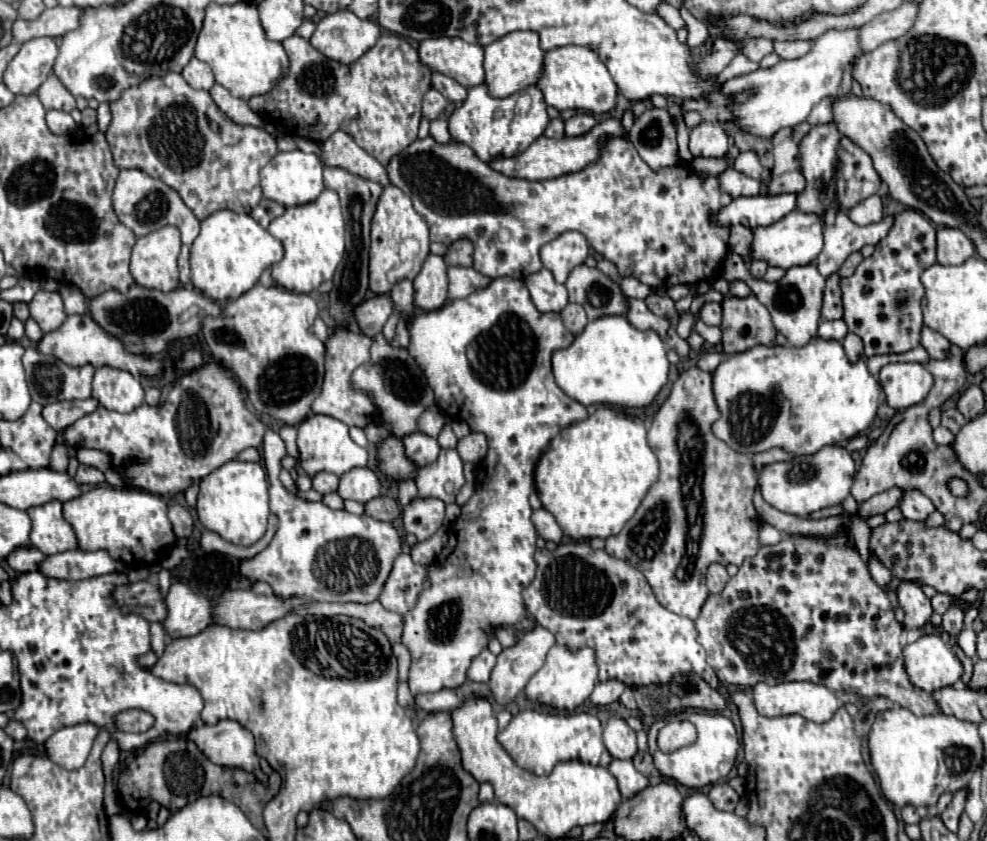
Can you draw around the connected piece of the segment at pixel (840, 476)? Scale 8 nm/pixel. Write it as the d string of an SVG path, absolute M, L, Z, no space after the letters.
M827 445L815 455L793 457L791 461L763 467L759 471L759 487L763 499L775 509L805 517L823 507L839 505L849 495L853 475L855 475L855 461L851 453L843 445Z

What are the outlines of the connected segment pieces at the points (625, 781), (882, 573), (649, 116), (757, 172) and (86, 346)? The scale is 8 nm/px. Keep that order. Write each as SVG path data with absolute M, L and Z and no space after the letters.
M613 759L609 763L609 773L613 773L613 777L617 777L617 785L621 789L621 797L629 799L635 793L643 791L649 781L645 775L641 775L631 761L621 761L621 759Z
M871 555L871 561L869 561L869 573L873 577L873 581L881 587L881 589L887 589L889 583L891 583L891 571L885 569L877 557Z
M647 109L631 127L629 141L639 157L653 169L665 169L679 163L675 125L665 109Z
M745 151L745 153L739 153L739 157L735 159L733 167L741 173L745 173L747 177L761 177L761 171L763 171L763 165L759 163L759 157L753 153L753 151Z
M71 315L67 317L65 325L61 325L61 329L55 329L53 333L45 333L43 339L35 345L35 349L39 353L45 353L45 355L53 355L57 359L61 359L63 363L67 365L73 365L73 367L81 367L81 365L93 365L93 367L103 367L103 365L109 365L109 367L117 367L117 369L125 369L133 375L157 375L167 363L161 361L161 359L149 359L149 357L143 357L143 355L131 355L123 349L123 343L109 337L93 319L91 315Z

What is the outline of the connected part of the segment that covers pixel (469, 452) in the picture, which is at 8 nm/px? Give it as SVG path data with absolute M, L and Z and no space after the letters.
M471 433L457 443L457 451L465 463L479 463L484 459L487 449L487 439L482 433Z

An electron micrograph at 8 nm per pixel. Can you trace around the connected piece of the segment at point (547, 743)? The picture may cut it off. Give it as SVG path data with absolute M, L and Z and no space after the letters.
M521 711L517 713L511 723L497 735L499 743L511 755L511 759L535 773L535 775L549 775L553 767L561 761L585 761L593 763L605 751L601 741L603 727L595 715L589 713L567 713L567 715L553 715L553 713L539 713L539 711Z

